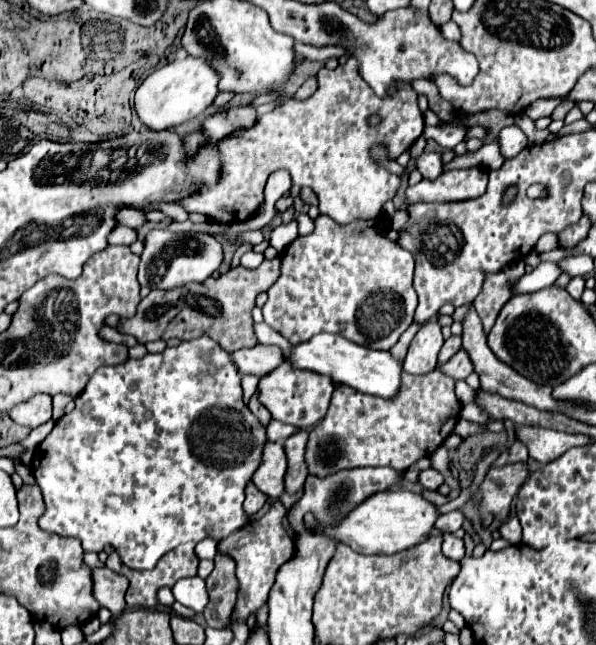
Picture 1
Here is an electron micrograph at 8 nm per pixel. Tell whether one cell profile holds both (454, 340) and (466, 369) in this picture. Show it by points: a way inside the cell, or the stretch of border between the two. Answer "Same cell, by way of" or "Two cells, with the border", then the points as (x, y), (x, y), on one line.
Two cells, with the border (439, 365), (447, 363), (462, 348)

